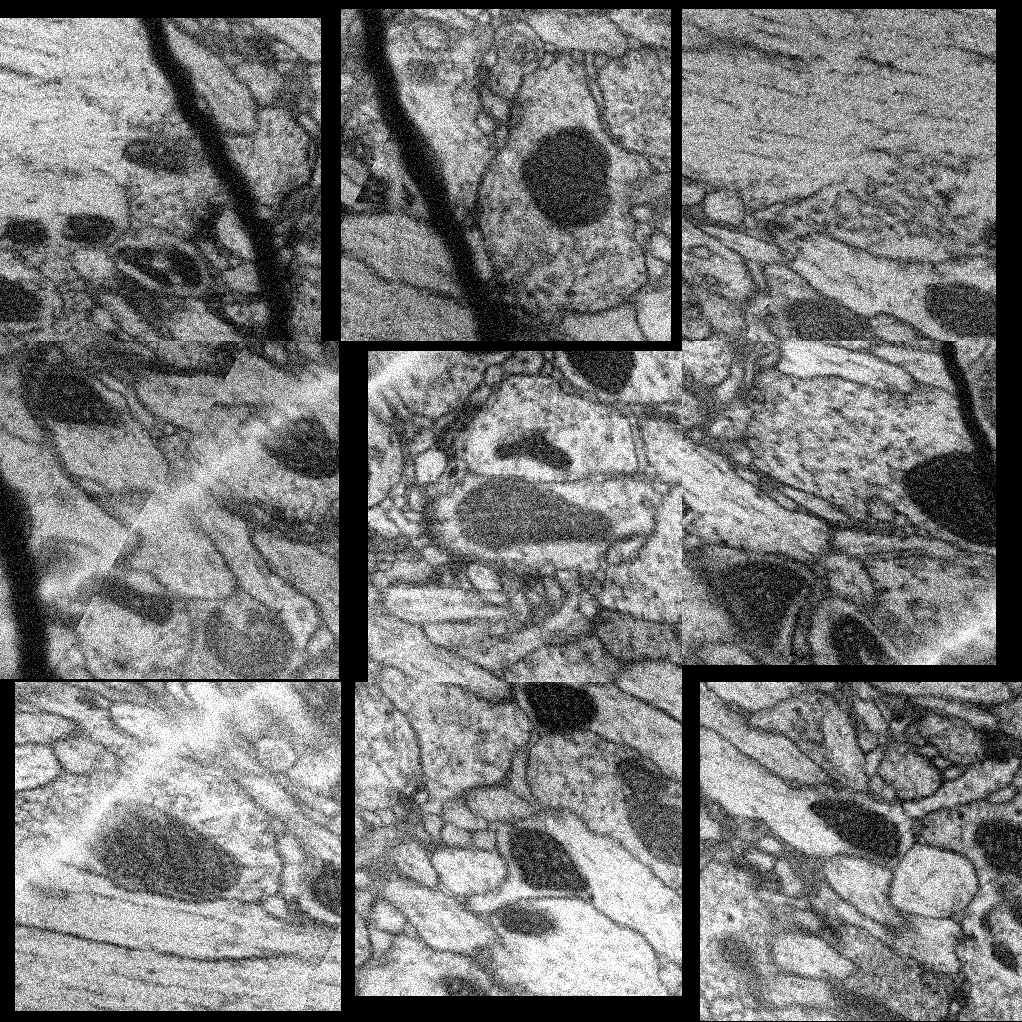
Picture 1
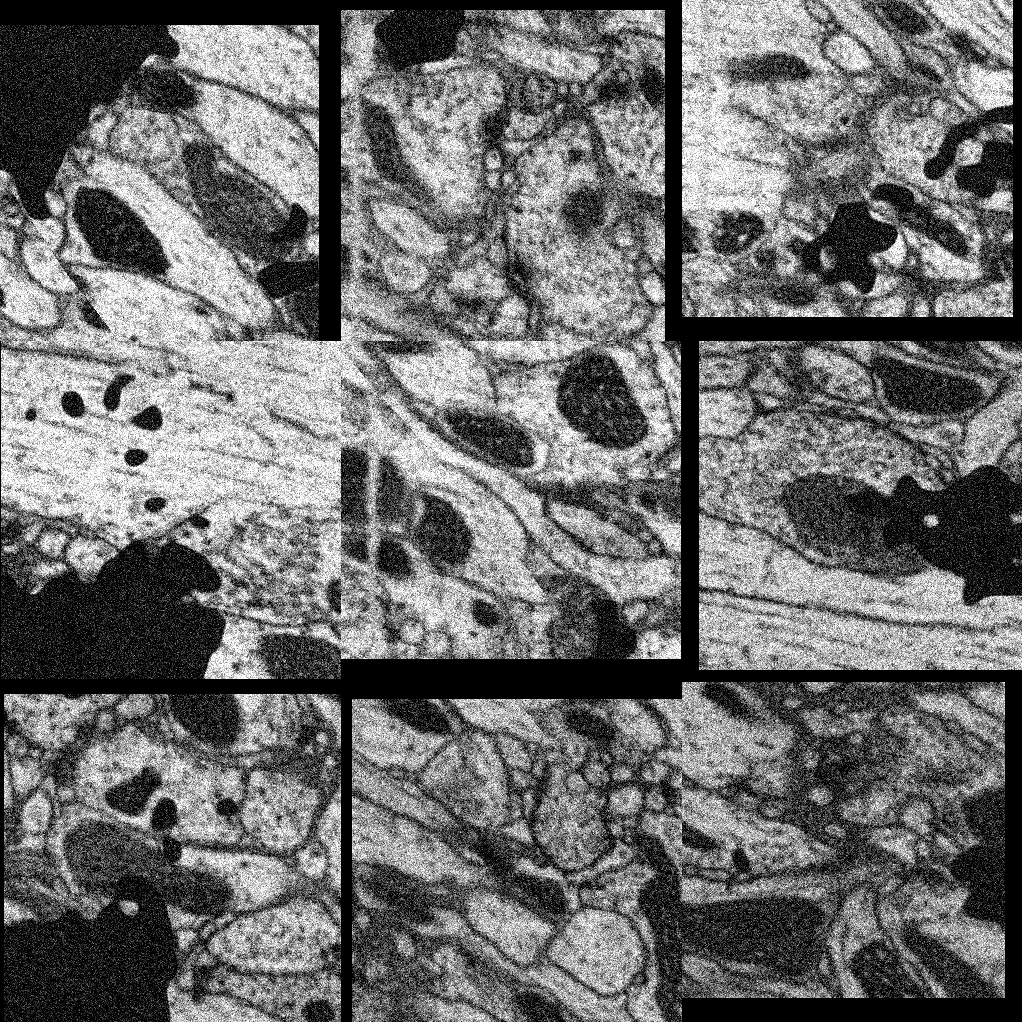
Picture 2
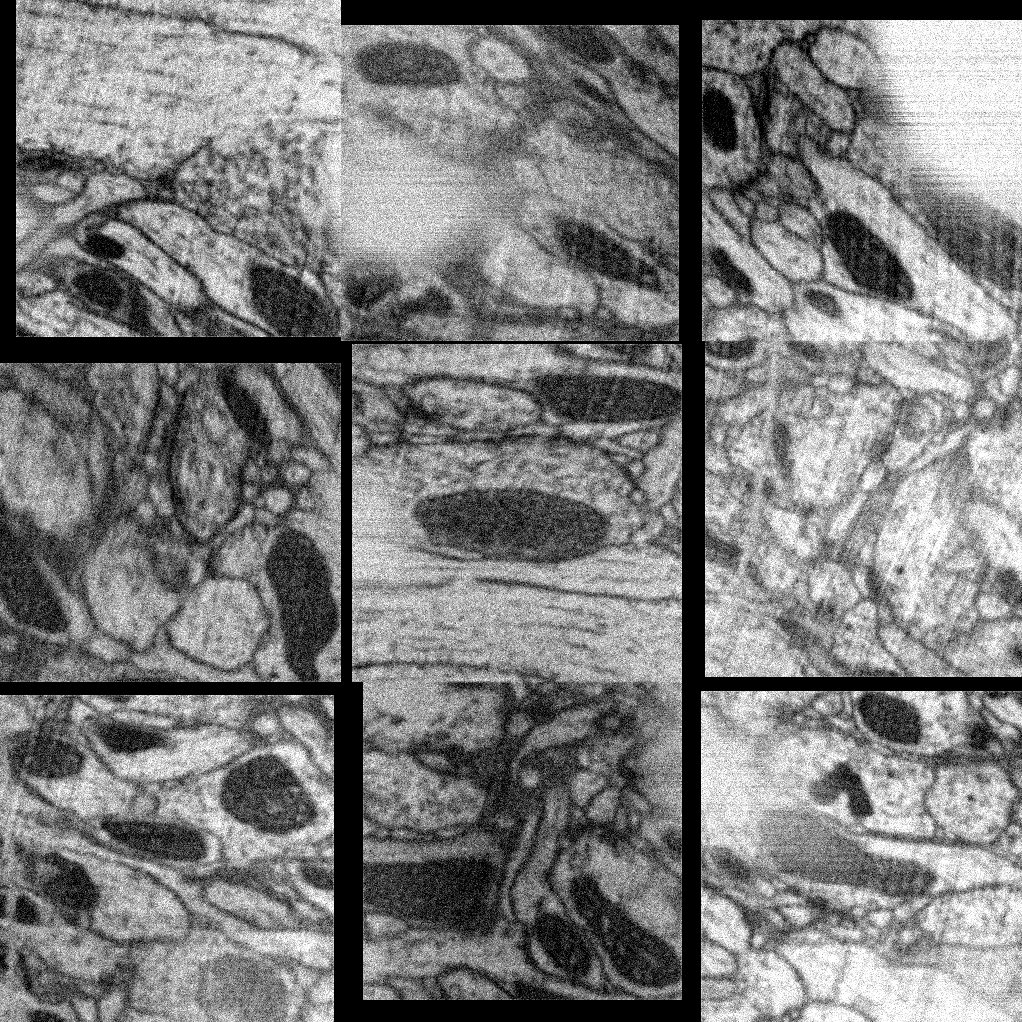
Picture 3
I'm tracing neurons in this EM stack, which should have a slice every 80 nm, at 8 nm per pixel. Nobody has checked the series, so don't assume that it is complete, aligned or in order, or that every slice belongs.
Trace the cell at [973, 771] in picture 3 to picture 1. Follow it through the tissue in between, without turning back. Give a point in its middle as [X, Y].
[673, 450]

